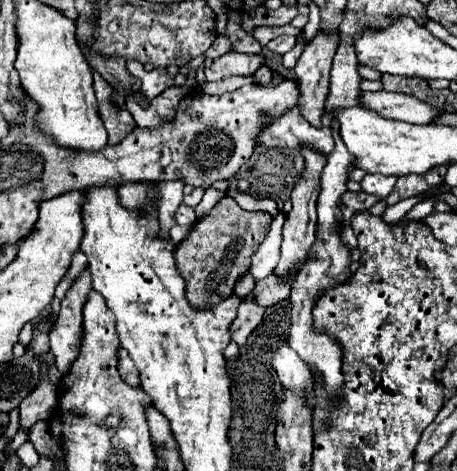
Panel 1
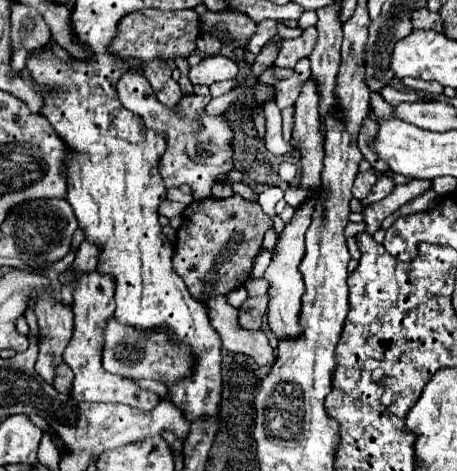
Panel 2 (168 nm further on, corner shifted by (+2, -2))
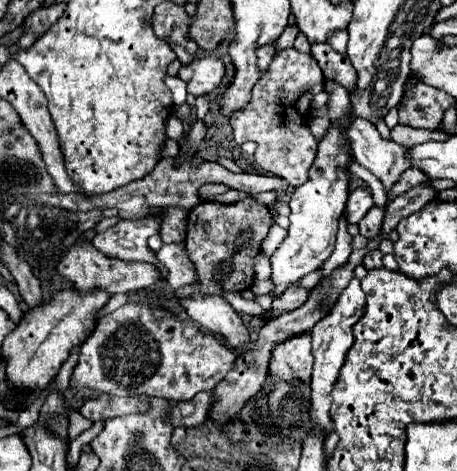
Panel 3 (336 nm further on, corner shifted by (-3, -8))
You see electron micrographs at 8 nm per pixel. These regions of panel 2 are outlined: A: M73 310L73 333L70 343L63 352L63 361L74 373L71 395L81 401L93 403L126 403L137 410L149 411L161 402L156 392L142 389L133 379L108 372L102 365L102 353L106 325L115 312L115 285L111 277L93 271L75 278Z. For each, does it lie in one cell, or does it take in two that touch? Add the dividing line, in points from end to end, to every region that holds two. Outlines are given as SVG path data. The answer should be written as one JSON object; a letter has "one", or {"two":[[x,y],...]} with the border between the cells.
{"A":"one"}

